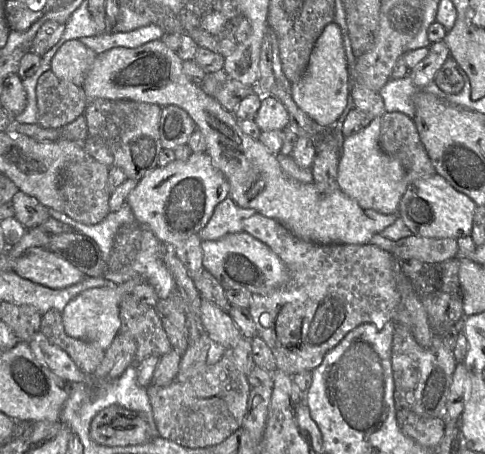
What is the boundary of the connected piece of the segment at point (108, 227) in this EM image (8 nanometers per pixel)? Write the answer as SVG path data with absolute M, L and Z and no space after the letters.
M128 202L117 212L110 213L104 220L94 225L77 222L63 212L53 209L49 209L49 214L53 219L71 226L77 233L93 239L98 244L106 261L108 260L117 230L122 226L130 226L137 223Z

